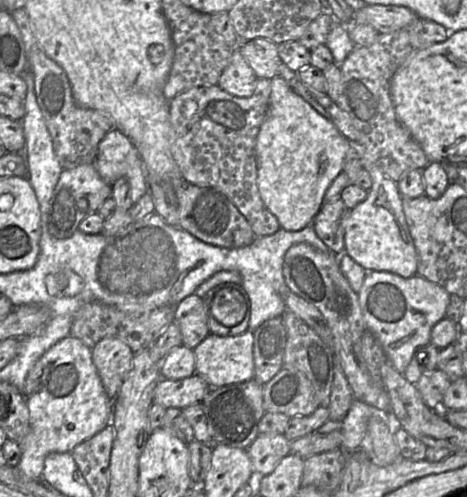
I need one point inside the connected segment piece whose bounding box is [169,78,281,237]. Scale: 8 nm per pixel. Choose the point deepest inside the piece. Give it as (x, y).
(215, 133)

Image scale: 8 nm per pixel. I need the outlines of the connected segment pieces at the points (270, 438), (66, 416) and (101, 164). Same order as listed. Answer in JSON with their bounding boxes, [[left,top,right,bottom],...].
[[247,434,291,479],[18,336,113,478],[94,129,149,204]]

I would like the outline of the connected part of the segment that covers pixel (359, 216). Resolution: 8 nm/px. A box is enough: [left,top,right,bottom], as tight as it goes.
[345,160,417,278]

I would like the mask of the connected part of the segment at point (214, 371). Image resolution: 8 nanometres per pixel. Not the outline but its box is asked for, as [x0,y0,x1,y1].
[193,330,254,388]

